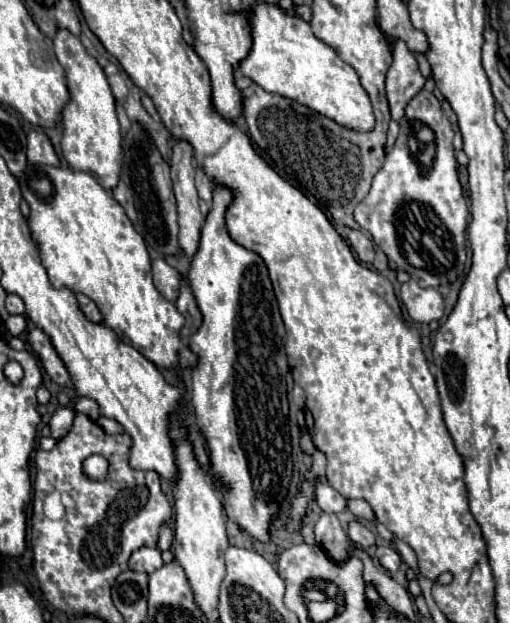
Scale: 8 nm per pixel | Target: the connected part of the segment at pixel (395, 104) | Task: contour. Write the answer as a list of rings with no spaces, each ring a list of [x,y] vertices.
[[[397,39],[393,47],[393,63],[387,71],[387,101],[391,109],[391,119],[399,121],[403,117],[405,105],[421,91],[425,77],[417,69],[413,53],[407,49],[405,41]]]

